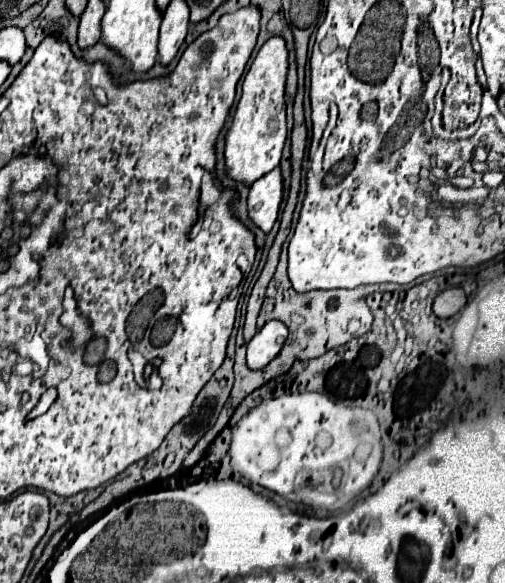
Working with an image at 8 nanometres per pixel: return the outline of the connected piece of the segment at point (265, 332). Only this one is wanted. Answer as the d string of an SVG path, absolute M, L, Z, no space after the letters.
M280 320L266 322L256 332L256 336L248 342L248 366L252 370L264 368L282 350L286 336L288 336L288 330L284 322Z

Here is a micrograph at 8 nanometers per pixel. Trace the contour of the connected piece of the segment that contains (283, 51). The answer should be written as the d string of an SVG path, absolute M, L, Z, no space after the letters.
M272 36L254 58L248 74L244 76L240 104L236 116L226 134L226 168L228 174L238 180L252 184L272 168L280 164L282 148L286 142L286 74L288 74L288 48L282 36Z

